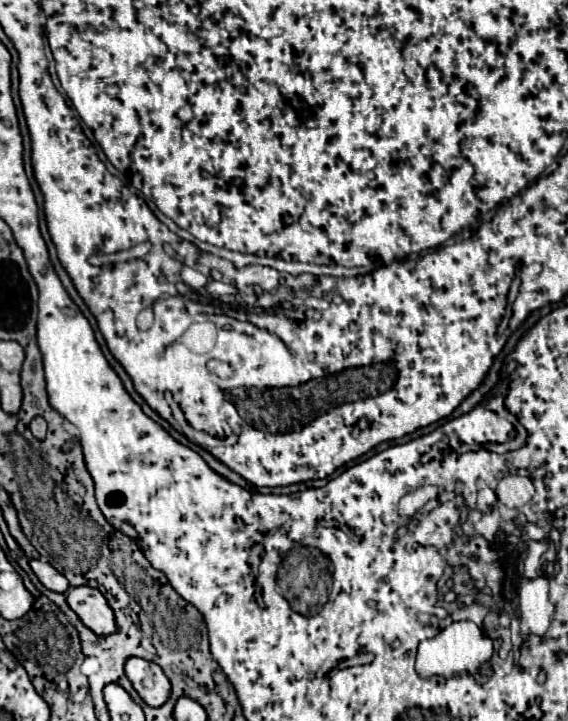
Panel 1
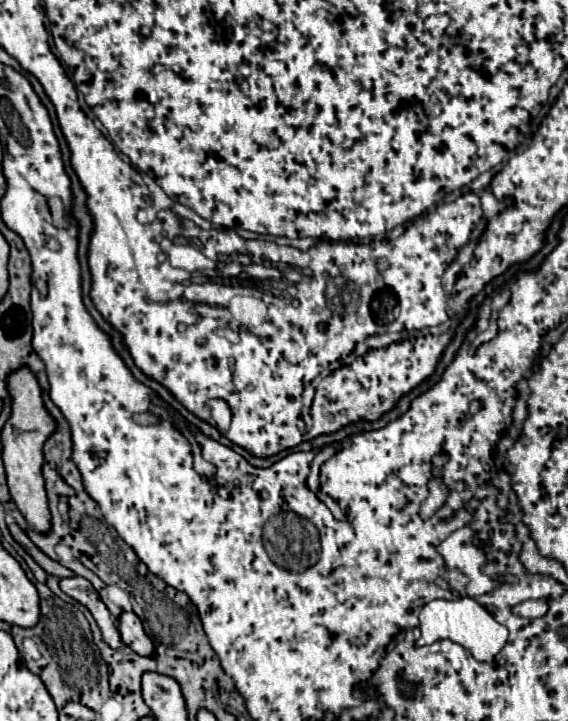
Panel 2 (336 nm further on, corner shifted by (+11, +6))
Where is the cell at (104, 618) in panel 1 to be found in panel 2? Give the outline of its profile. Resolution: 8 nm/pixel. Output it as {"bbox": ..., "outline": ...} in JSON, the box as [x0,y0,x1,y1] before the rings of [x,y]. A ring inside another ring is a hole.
{"bbox":[118,613,152,657],"outline":[[[122,613],[120,615],[120,621],[118,621],[118,629],[120,629],[120,635],[122,635],[122,641],[132,649],[136,651],[138,655],[146,655],[146,657],[152,657],[152,639],[144,633],[144,627],[142,627],[142,621],[136,617],[136,613]]]}

